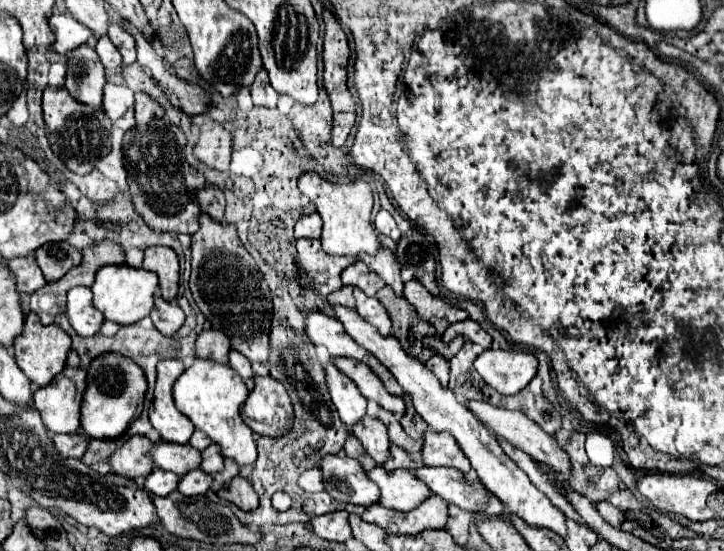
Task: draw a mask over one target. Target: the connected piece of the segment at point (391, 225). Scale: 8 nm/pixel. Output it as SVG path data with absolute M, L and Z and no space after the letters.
M384 209L378 211L378 215L376 215L376 219L374 219L374 227L376 227L378 233L388 235L388 237L394 239L394 241L400 239L400 229L396 227L394 217L392 217L388 211L384 211Z

